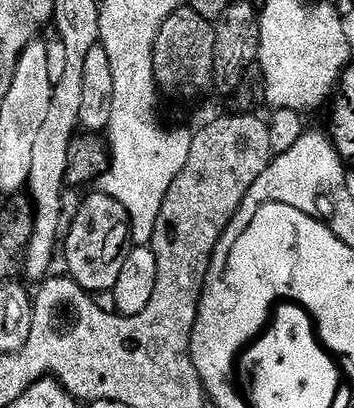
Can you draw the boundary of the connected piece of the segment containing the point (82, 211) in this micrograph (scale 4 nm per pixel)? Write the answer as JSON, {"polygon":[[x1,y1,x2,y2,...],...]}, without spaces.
{"polygon":[[94,191,78,207,77,214,70,225,68,222,63,237,68,276,90,294,112,290,119,279,119,271,123,271,125,255,130,245,129,216,123,203,111,199,106,193]]}

